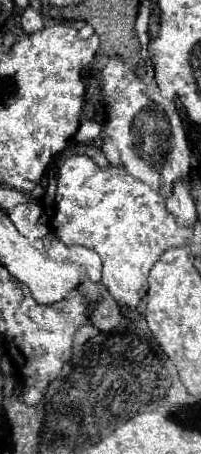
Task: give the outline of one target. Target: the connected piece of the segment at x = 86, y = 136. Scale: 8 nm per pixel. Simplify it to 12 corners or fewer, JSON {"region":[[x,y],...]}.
{"region":[[83,121],[74,139],[89,143],[97,139],[102,126],[95,121]]}

